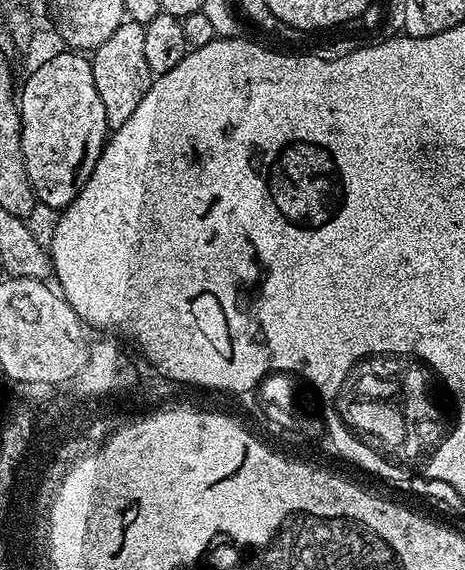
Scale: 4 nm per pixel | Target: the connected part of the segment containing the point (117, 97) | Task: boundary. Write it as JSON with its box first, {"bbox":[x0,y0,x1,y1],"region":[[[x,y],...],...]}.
{"bbox":[90,20,154,128],"region":[[[125,20],[121,26],[114,28],[110,40],[103,42],[97,50],[91,51],[90,61],[94,72],[94,88],[98,88],[102,108],[106,108],[106,120],[109,127],[115,128],[126,124],[126,120],[130,120],[130,116],[134,113],[134,108],[138,108],[142,96],[146,96],[146,92],[152,86],[154,75],[150,72],[150,64],[146,64],[145,37],[146,32],[142,24]]]}

